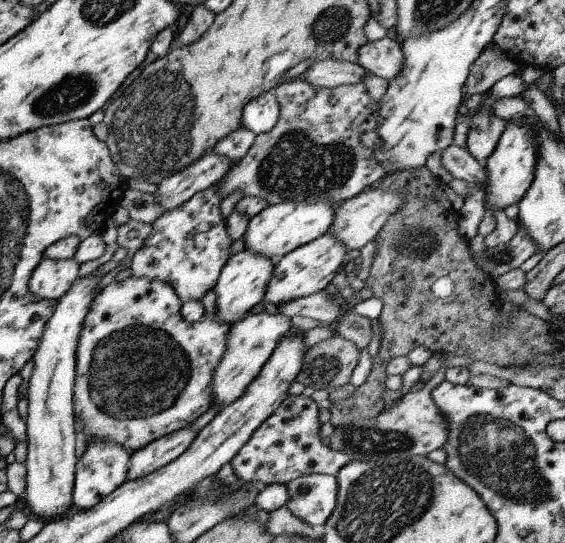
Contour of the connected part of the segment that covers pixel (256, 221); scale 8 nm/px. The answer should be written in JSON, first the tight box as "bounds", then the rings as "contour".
{"bounds":[243,199,336,260],"contour":[[[293,199],[277,203],[277,206],[267,206],[249,220],[243,236],[245,250],[267,256],[271,260],[279,260],[296,248],[313,242],[317,237],[327,233],[329,226],[333,224],[336,206],[333,202],[307,204],[307,202],[293,202]]]}

